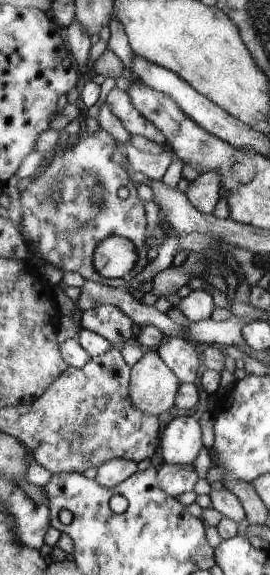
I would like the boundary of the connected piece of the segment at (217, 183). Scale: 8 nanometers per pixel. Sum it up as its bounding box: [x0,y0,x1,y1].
[186,171,221,214]

